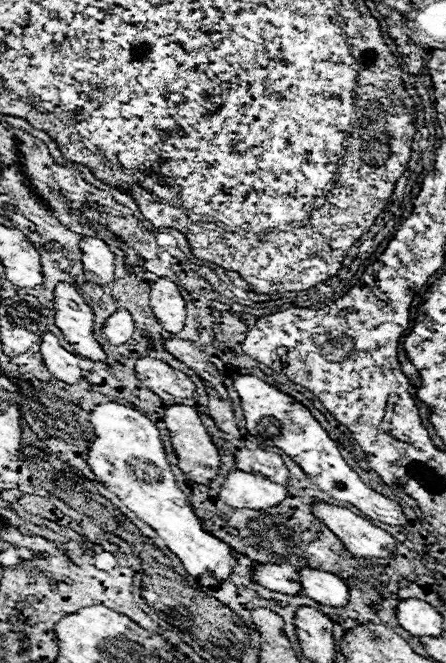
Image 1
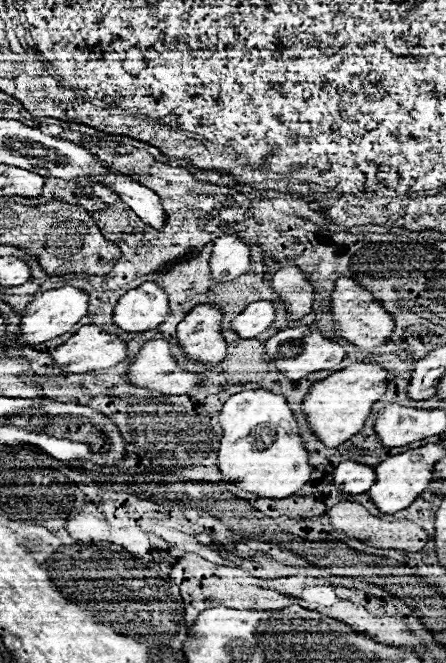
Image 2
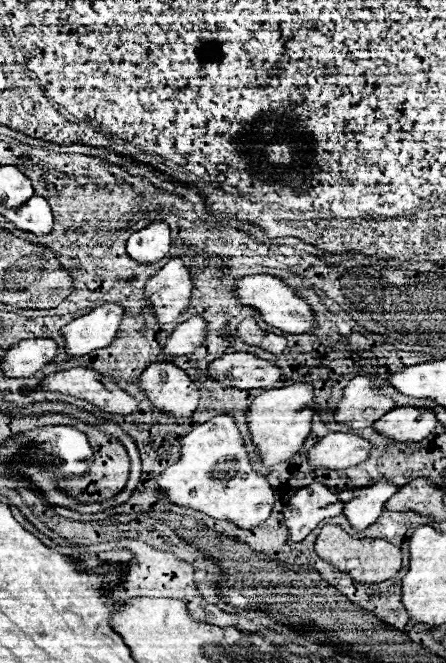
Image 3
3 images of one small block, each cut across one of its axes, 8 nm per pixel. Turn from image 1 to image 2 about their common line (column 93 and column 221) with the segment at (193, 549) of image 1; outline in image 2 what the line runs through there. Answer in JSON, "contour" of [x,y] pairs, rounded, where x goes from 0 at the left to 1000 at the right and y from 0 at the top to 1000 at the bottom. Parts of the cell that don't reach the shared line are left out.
{"contour":[[[592,585],[534,591],[507,603],[493,640],[502,658],[489,682],[489,706],[502,715],[502,727],[538,727],[552,742],[570,742],[574,748],[646,751],[695,724],[695,682],[677,667],[659,621],[632,594]]]}

